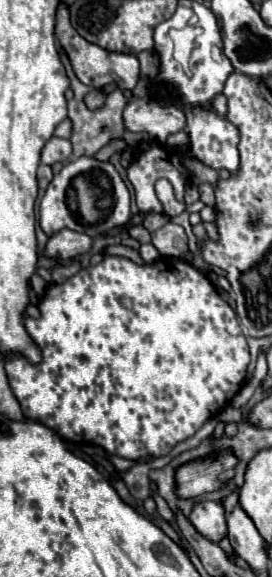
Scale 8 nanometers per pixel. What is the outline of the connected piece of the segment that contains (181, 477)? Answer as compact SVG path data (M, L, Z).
M232 449L192 459L174 471L176 495L180 499L198 499L200 495L220 491L232 477L238 457Z

